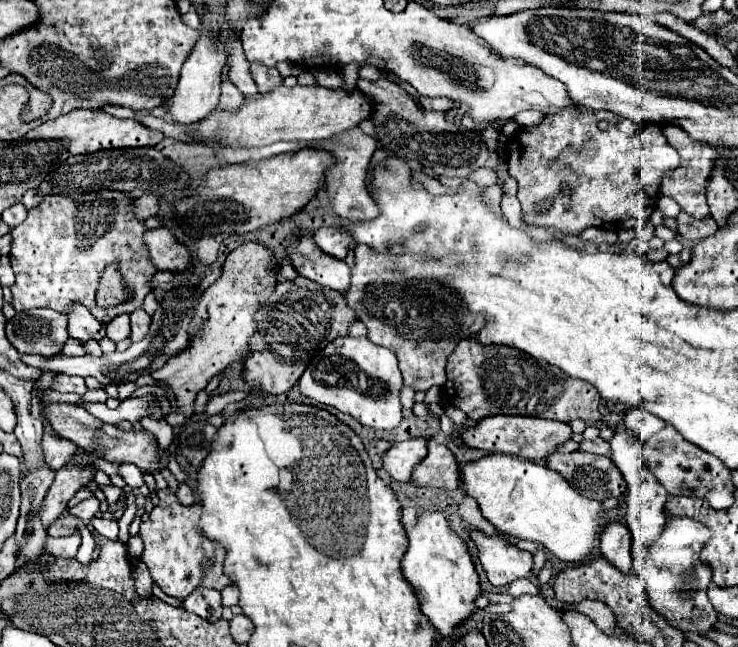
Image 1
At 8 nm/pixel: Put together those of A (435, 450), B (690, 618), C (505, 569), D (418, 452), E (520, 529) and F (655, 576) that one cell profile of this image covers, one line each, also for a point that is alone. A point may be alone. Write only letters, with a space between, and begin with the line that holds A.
A
B F
C
D
E

